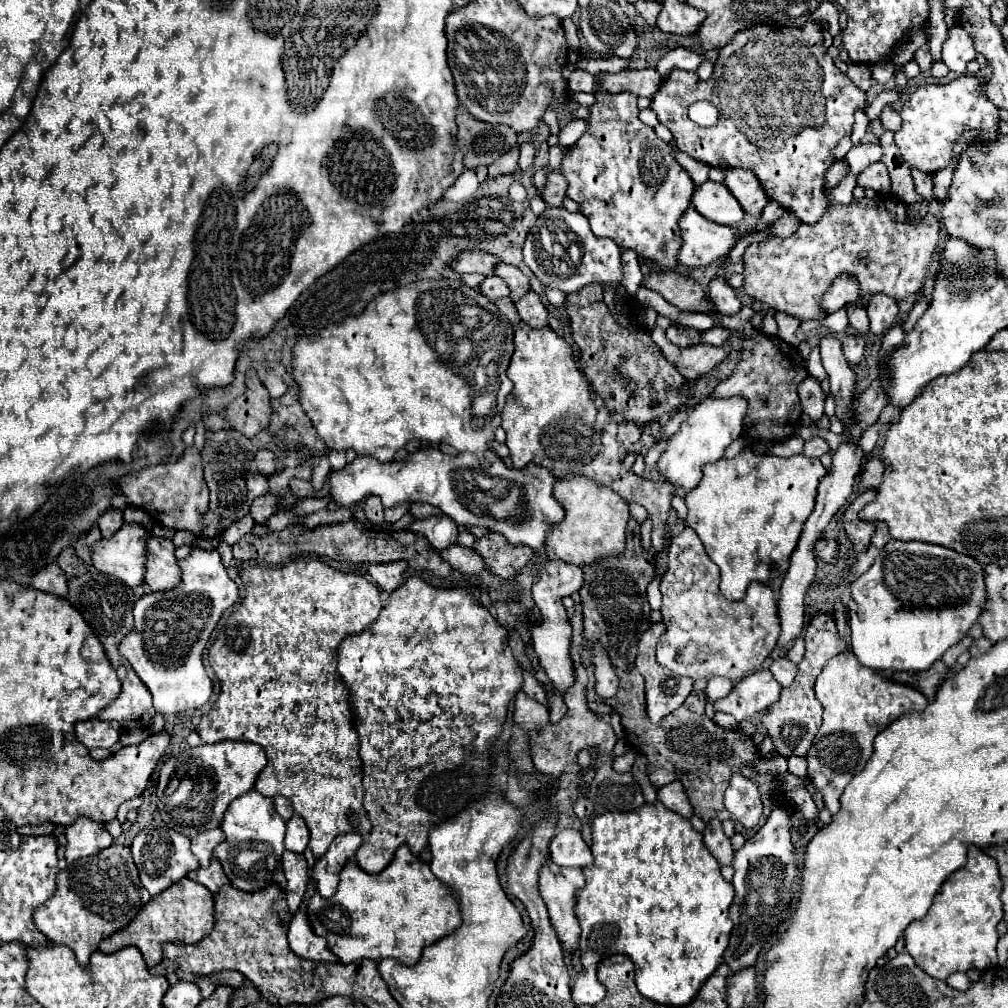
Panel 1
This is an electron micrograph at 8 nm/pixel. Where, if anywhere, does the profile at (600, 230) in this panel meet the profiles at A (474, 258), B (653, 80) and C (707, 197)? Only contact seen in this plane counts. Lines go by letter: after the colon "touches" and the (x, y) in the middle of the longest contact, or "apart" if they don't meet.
A: apart
B: touches (617, 92)
C: touches (692, 195)

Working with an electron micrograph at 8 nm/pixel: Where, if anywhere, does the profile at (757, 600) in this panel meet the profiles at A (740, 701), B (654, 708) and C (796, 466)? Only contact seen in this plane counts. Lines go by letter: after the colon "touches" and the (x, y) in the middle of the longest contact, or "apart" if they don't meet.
A: touches (749, 673)
B: touches (663, 665)
C: touches (712, 561)

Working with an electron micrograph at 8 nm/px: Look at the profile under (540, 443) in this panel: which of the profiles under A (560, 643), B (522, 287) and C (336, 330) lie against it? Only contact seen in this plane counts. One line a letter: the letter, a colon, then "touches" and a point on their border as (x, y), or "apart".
A: apart
B: apart
C: touches (508, 376)

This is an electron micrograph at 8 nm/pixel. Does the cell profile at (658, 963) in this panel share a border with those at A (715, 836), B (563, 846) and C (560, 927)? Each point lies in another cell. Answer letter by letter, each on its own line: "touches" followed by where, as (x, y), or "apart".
A: touches (709, 851)
B: touches (592, 857)
C: touches (574, 906)

